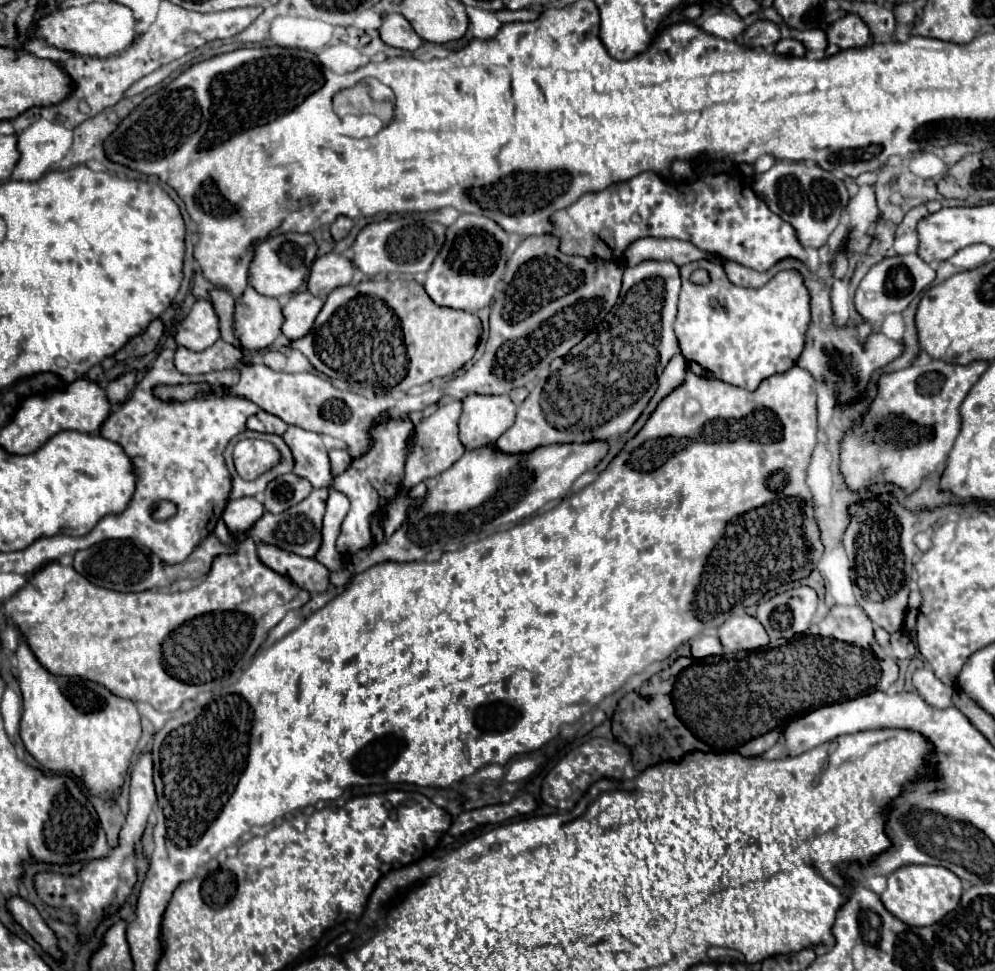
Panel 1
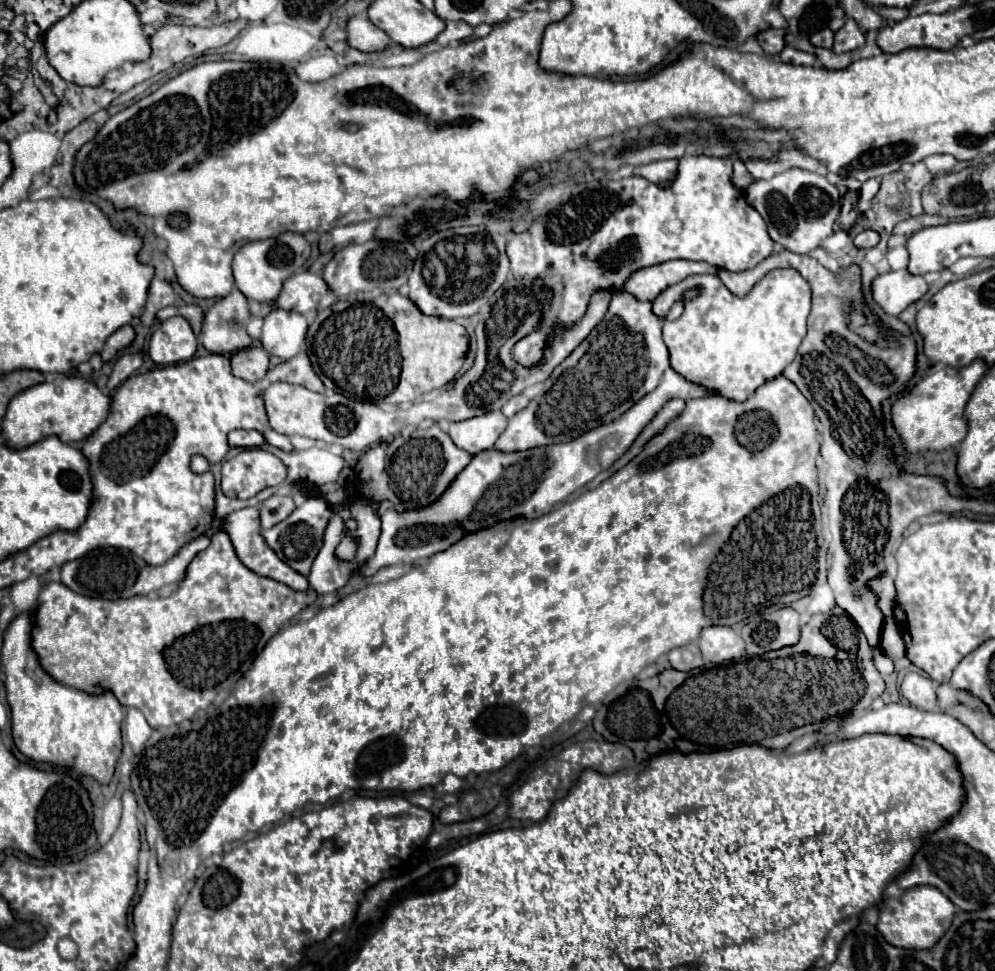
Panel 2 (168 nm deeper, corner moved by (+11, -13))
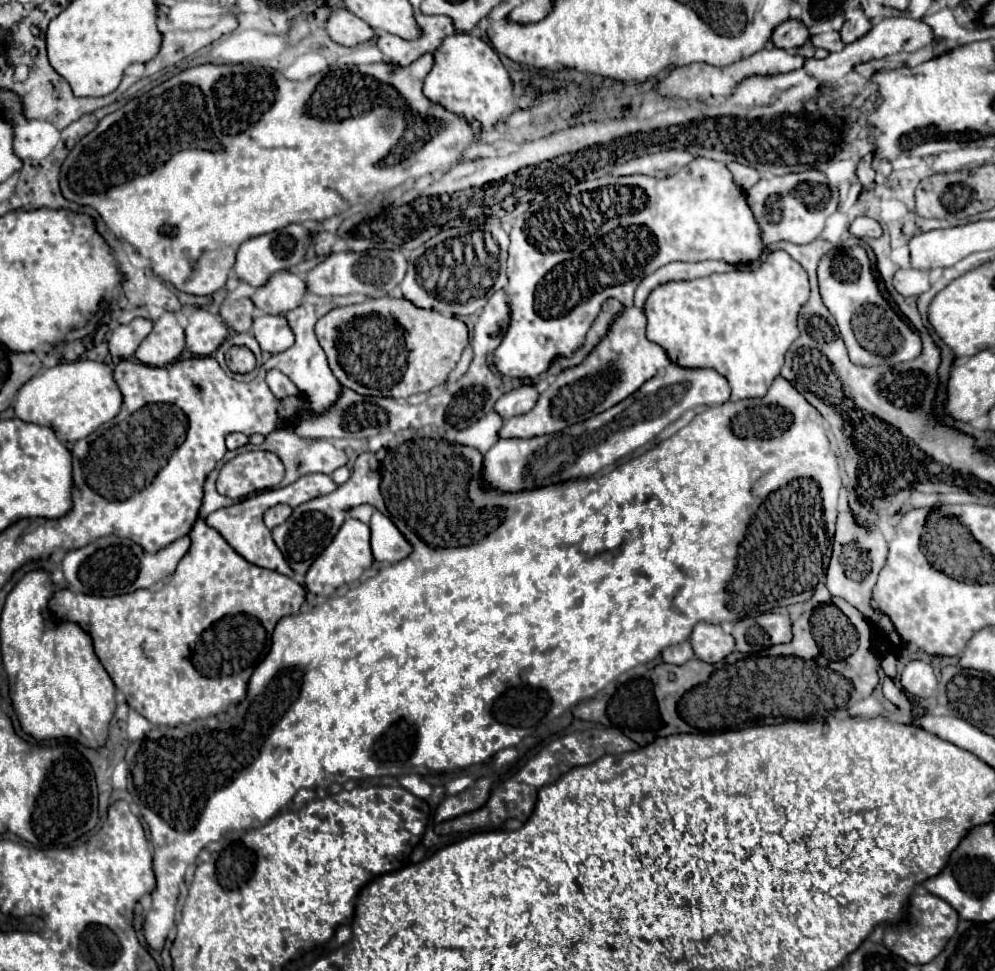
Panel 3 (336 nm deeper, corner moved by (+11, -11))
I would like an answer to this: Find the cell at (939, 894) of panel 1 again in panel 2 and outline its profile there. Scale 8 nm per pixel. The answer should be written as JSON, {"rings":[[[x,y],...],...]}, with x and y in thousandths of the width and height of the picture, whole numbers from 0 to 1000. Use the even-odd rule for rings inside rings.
{"rings":[[[920,912],[916,917],[910,917],[902,925],[887,925],[887,929],[883,931],[881,958],[897,974],[912,978],[936,976],[952,960],[952,954],[956,954],[960,939],[960,931],[940,912]]]}

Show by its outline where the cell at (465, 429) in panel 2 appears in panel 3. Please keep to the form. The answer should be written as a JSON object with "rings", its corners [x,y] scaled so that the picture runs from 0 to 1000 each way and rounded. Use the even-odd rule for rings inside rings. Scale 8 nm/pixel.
{"rings":[[[489,424],[485,433],[479,433],[473,441],[467,441],[459,447],[459,455],[465,459],[479,461],[483,468],[487,468],[499,453],[502,453],[502,441],[506,439],[506,433],[499,424]]]}

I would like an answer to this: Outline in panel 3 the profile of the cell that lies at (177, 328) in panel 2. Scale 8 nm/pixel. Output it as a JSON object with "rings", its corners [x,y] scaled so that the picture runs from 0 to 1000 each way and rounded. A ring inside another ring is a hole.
{"rings":[[[164,321],[154,340],[140,354],[136,369],[150,377],[166,377],[186,360],[186,344],[174,321]]]}

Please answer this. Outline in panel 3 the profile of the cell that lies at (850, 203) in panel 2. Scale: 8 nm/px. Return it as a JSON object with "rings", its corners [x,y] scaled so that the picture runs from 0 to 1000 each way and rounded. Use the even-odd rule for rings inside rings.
{"rings":[[[873,157],[873,159],[869,159],[869,161],[865,163],[865,167],[863,167],[861,171],[860,179],[866,193],[868,193],[867,195],[877,187],[879,183],[879,175],[877,175],[877,171],[875,171],[877,163],[879,163],[879,159]]]}

